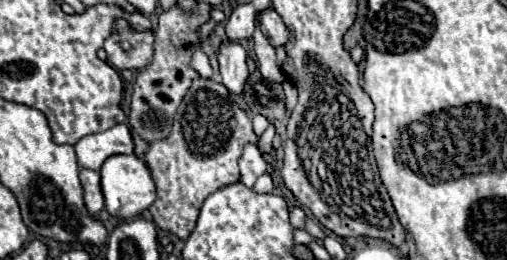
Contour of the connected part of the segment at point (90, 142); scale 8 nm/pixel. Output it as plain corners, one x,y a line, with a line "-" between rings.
115,125
101,133
91,133
75,143
79,165
99,171
103,161
117,153
133,153
133,139
127,125

